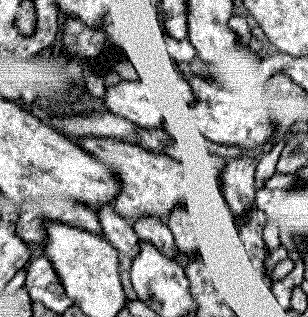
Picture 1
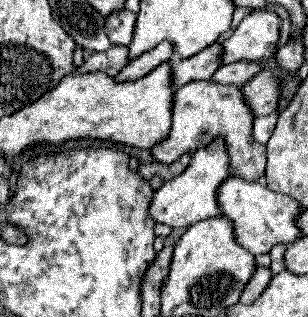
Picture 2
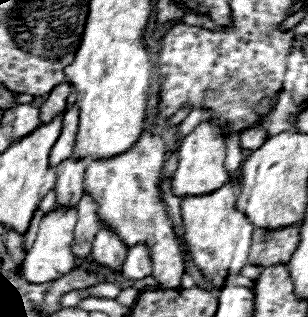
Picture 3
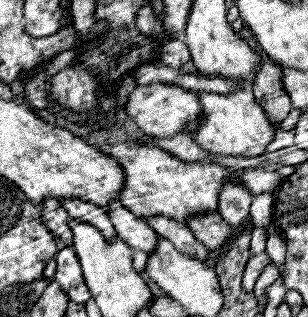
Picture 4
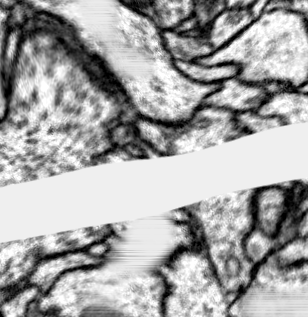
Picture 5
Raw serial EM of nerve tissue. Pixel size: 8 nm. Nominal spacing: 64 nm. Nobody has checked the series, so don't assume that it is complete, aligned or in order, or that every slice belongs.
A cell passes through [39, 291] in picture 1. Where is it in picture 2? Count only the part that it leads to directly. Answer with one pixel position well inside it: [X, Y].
[120, 24]

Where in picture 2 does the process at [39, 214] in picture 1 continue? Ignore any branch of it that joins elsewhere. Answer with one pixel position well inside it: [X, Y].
[113, 60]

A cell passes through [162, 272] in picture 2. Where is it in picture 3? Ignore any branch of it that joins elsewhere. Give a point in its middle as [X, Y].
[280, 119]

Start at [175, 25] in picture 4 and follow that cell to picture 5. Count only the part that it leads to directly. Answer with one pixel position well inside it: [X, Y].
[15, 311]

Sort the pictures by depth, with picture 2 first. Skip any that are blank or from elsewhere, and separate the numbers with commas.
2, 5, 3, 4, 1

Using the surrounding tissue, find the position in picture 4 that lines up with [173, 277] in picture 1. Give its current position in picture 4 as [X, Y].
[192, 266]

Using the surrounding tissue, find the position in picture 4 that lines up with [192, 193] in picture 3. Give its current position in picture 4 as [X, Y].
[201, 138]

